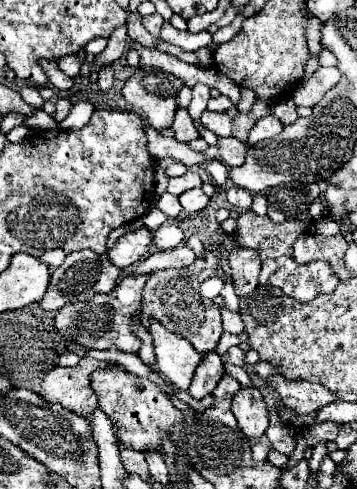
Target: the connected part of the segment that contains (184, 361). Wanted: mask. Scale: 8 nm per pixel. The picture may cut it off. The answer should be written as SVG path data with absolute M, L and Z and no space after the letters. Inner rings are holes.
M149 320L147 332L153 336L153 348L159 372L167 376L171 384L181 390L187 390L191 376L195 374L195 364L203 358L195 348L181 336L169 332L157 320Z

